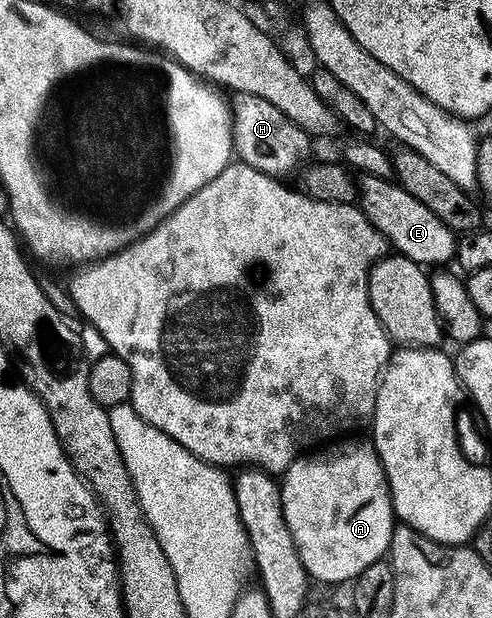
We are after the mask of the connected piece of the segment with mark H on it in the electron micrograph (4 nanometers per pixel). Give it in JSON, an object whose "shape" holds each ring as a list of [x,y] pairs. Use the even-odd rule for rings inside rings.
{"shape":[[[240,91],[233,98],[229,100],[233,154],[241,162],[265,175],[286,177],[282,175],[288,174],[289,171],[297,172],[300,164],[307,158],[305,155],[310,151],[311,136],[288,117],[284,117],[284,113],[280,113],[280,109],[272,105],[272,101],[264,101],[264,97]]]}

